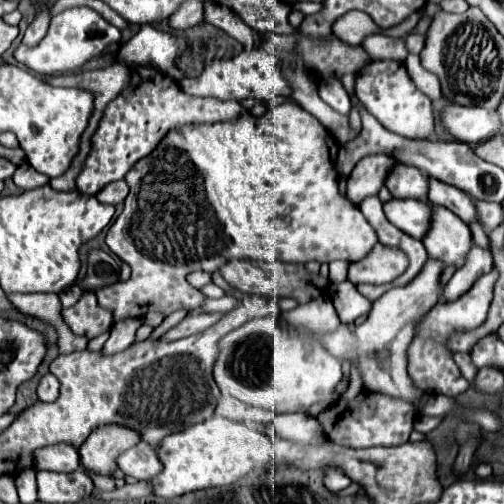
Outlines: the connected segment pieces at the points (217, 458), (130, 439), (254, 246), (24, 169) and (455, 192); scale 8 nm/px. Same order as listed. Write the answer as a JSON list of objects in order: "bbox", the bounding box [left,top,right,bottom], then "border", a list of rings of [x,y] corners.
[{"bbox":[149,417,273,499],"border":[[[211,417],[203,423],[183,429],[181,433],[163,437],[161,445],[157,447],[157,457],[163,469],[161,473],[157,473],[157,477],[149,479],[151,491],[157,497],[173,499],[207,487],[231,485],[249,471],[265,467],[273,457],[273,443],[259,429],[225,417]]]},{"bbox":[79,425,141,475],"border":[[[101,425],[101,429],[95,429],[85,445],[79,447],[81,463],[89,471],[109,475],[117,469],[115,459],[139,441],[141,435],[133,429],[125,429],[123,425]]]},{"bbox":[97,103,377,321],"border":[[[281,103],[273,109],[269,109],[265,115],[261,117],[253,117],[251,113],[243,113],[243,117],[233,119],[233,121],[223,121],[223,123],[209,123],[209,125],[183,125],[181,129],[175,129],[173,133],[167,133],[161,139],[161,145],[157,145],[157,149],[153,149],[153,153],[149,153],[149,157],[143,157],[143,161],[137,163],[137,167],[133,167],[127,175],[125,181],[129,185],[129,195],[125,199],[125,207],[121,211],[121,215],[117,217],[117,221],[109,227],[105,243],[107,247],[125,263],[131,265],[131,277],[127,283],[119,283],[107,289],[97,291],[99,303],[101,307],[113,311],[115,321],[127,319],[127,317],[143,317],[149,309],[151,311],[161,311],[163,315],[169,315],[177,309],[198,308],[205,297],[201,295],[201,291],[191,287],[185,277],[191,271],[217,271],[223,263],[231,261],[231,259],[255,259],[255,261],[273,262],[274,260],[289,261],[289,263],[307,263],[309,261],[319,261],[319,263],[329,263],[333,259],[345,259],[345,261],[359,261],[361,257],[365,257],[371,247],[377,243],[377,233],[373,231],[373,227],[365,221],[363,213],[357,209],[357,205],[353,205],[351,201],[347,201],[341,193],[339,193],[339,177],[335,173],[335,157],[337,157],[340,146],[335,143],[335,137],[329,135],[329,131],[305,109],[301,109],[299,105],[293,103]]]},{"bbox":[11,163,49,191],"border":[[[29,163],[19,165],[11,179],[13,179],[13,183],[15,183],[17,187],[21,187],[21,189],[25,189],[25,191],[29,191],[29,189],[37,189],[37,187],[49,183],[49,177],[37,173]]]},{"bbox":[429,177,475,223],"border":[[[429,177],[429,201],[441,207],[451,209],[457,217],[461,217],[465,223],[475,219],[475,207],[471,203],[471,197],[457,187],[445,185],[443,181],[435,181]]]}]

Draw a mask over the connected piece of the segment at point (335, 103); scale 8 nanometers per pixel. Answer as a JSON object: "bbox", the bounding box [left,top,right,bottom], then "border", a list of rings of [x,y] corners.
{"bbox":[318,79,351,115],"border":[[[323,79],[318,86],[318,94],[331,109],[335,109],[337,113],[349,115],[351,109],[351,101],[347,91],[343,89],[341,81],[338,79]]]}

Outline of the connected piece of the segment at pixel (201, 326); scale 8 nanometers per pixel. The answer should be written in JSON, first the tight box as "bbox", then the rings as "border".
{"bbox":[163,313,223,341],"border":[[[203,313],[203,315],[187,315],[179,325],[175,325],[173,329],[169,329],[167,333],[163,333],[165,341],[173,341],[173,339],[181,339],[187,335],[195,335],[199,331],[205,331],[207,327],[215,325],[219,319],[223,317],[223,313]]]}

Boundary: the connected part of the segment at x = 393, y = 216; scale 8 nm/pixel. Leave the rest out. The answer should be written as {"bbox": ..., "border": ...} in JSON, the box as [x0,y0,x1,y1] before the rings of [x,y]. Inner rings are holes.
{"bbox":[383,199,431,239],"border":[[[389,199],[383,203],[387,219],[405,231],[407,235],[415,239],[423,239],[423,235],[429,229],[429,219],[431,219],[431,207],[423,201],[413,201],[413,199]]]}

